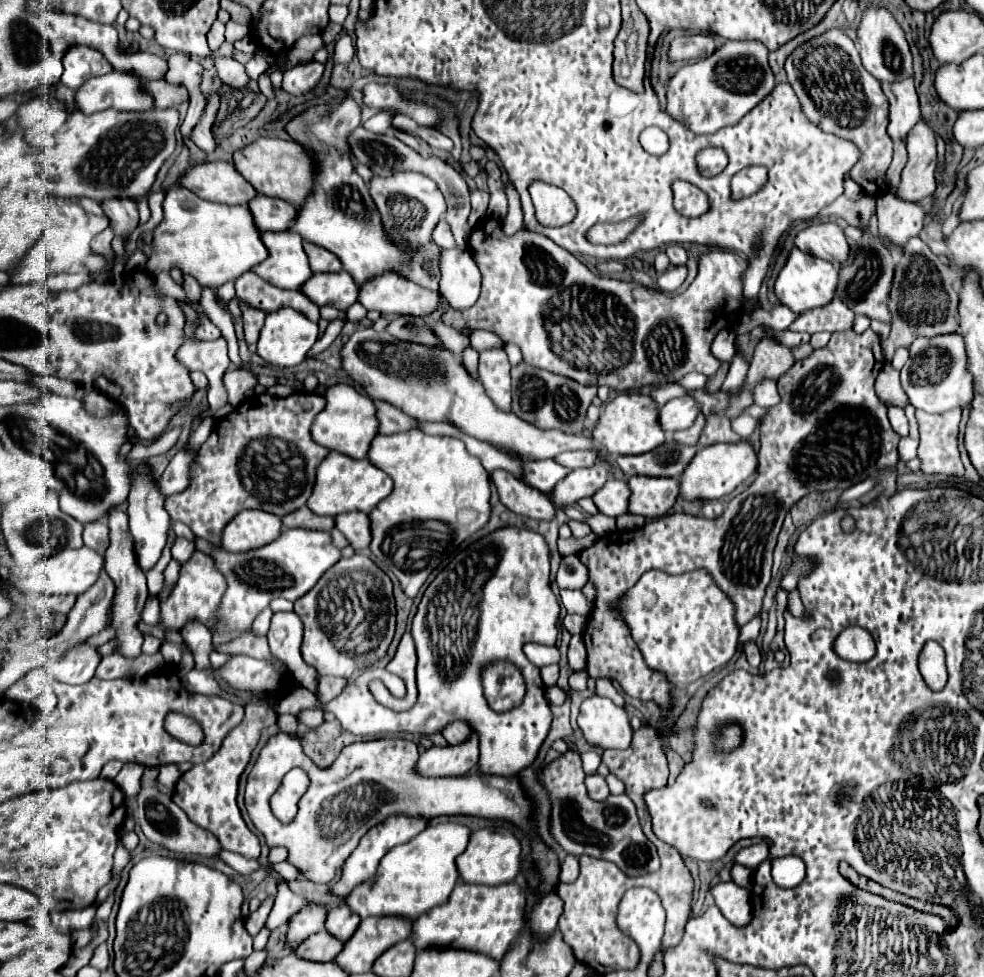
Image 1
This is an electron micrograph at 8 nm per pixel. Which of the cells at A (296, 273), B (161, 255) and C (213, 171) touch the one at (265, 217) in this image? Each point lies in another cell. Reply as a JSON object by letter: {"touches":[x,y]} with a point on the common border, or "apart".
{"A":{"touches":[274,231]},"B":{"touches":[252,219]},"C":{"touches":[250,199]}}

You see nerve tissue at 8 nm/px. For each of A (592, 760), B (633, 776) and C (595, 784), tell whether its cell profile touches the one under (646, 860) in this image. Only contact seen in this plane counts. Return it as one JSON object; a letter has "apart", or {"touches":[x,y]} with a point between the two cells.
{"A":{"touches":[581,764]},"B":{"touches":[630,798]},"C":{"touches":[590,796]}}

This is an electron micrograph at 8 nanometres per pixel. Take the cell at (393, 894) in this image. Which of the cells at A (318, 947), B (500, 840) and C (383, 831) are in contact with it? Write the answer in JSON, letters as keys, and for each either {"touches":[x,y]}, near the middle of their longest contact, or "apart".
{"A":"apart","B":{"touches":[458,855]},"C":{"touches":[382,858]}}

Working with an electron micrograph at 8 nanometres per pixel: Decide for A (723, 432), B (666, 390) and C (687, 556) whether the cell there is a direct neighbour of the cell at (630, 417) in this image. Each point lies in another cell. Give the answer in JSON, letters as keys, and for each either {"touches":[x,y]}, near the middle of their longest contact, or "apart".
{"A":"apart","B":{"touches":[652,399]},"C":"apart"}

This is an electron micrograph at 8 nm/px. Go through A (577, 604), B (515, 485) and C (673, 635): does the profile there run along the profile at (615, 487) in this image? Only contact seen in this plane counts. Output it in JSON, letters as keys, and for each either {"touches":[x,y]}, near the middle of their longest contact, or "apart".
{"A":"apart","B":"apart","C":"apart"}

